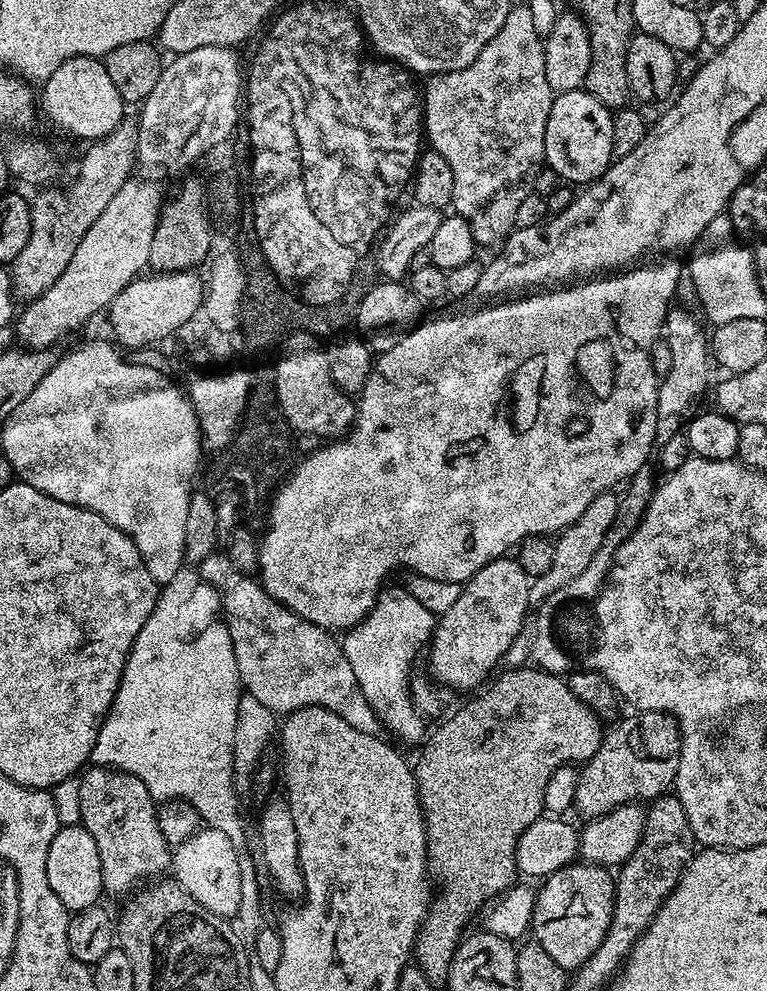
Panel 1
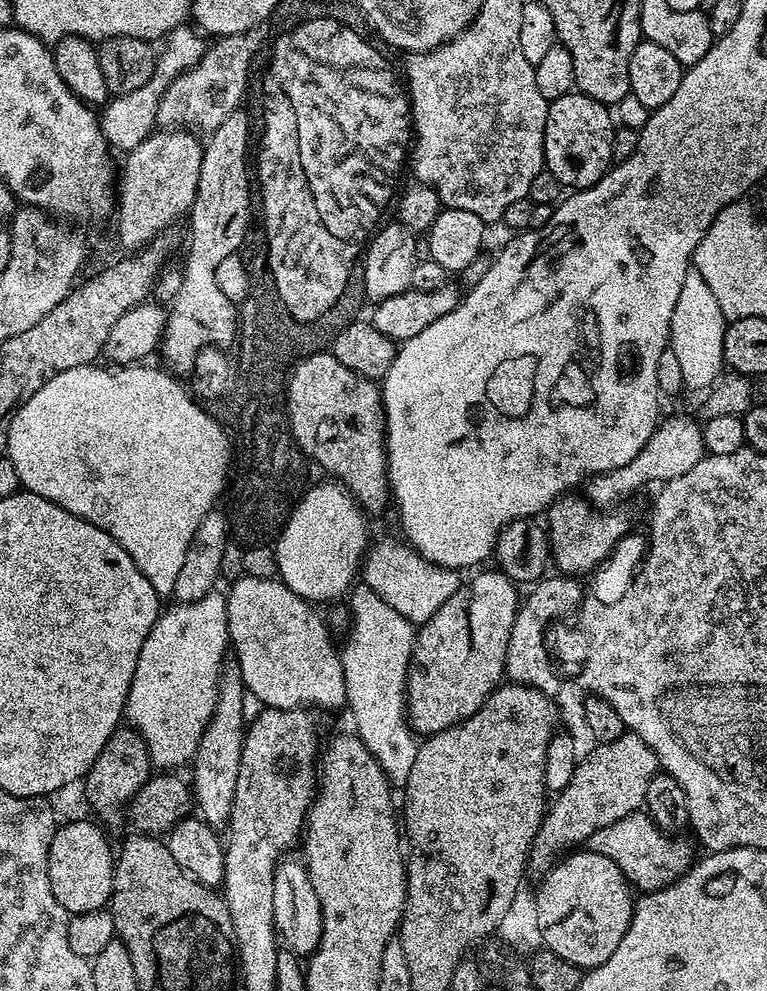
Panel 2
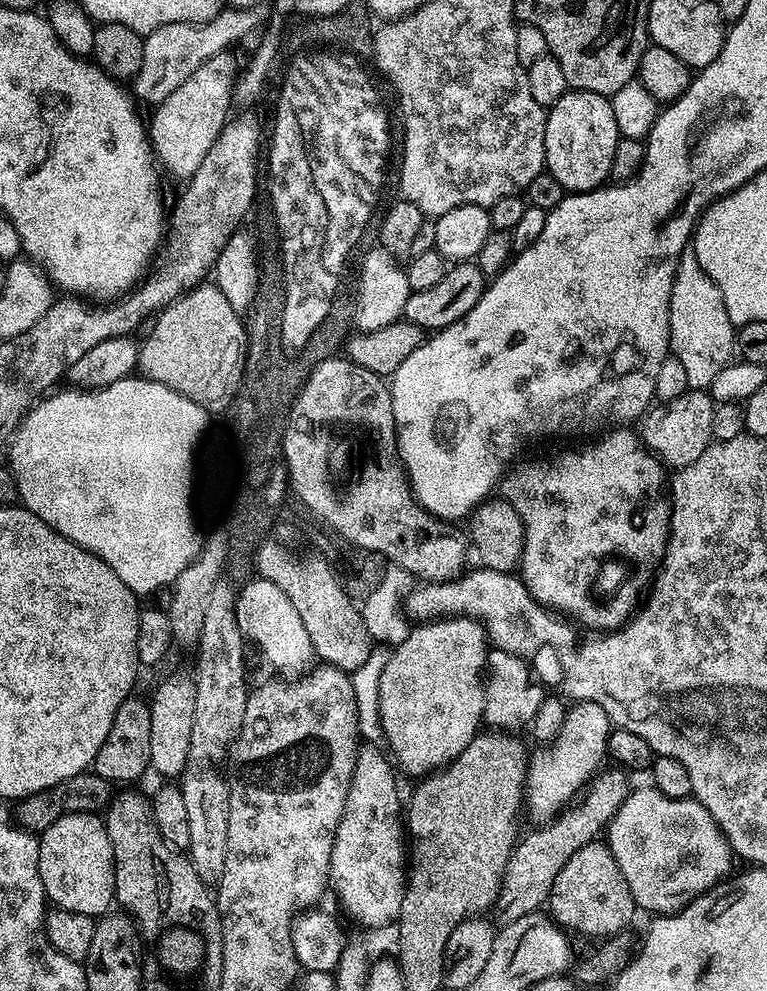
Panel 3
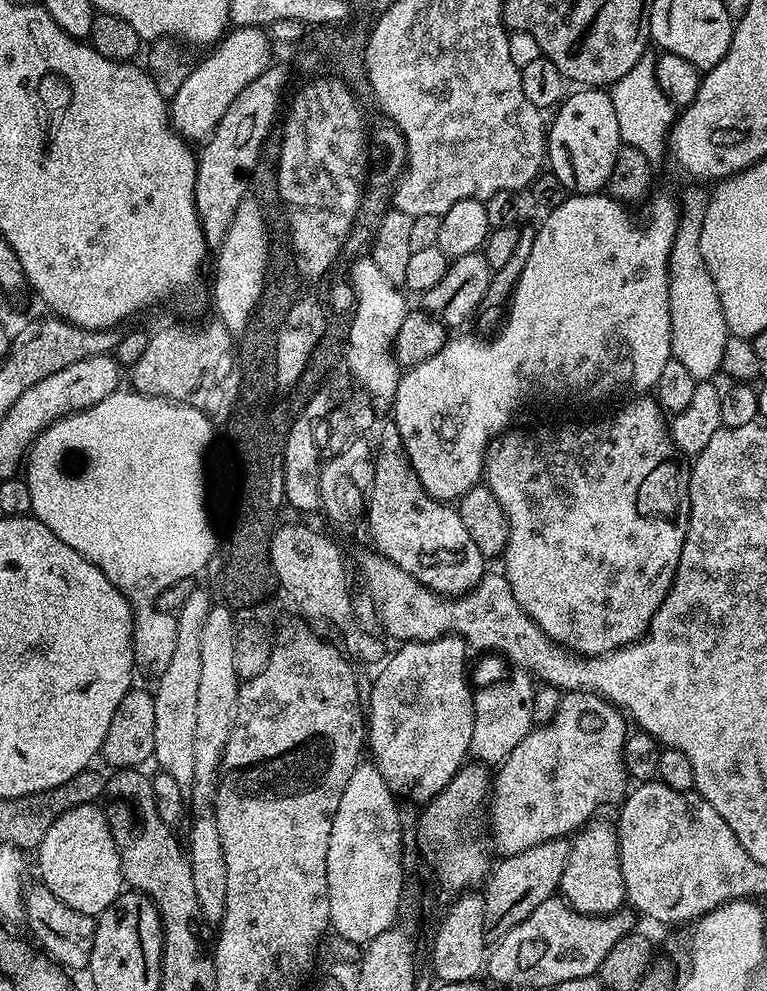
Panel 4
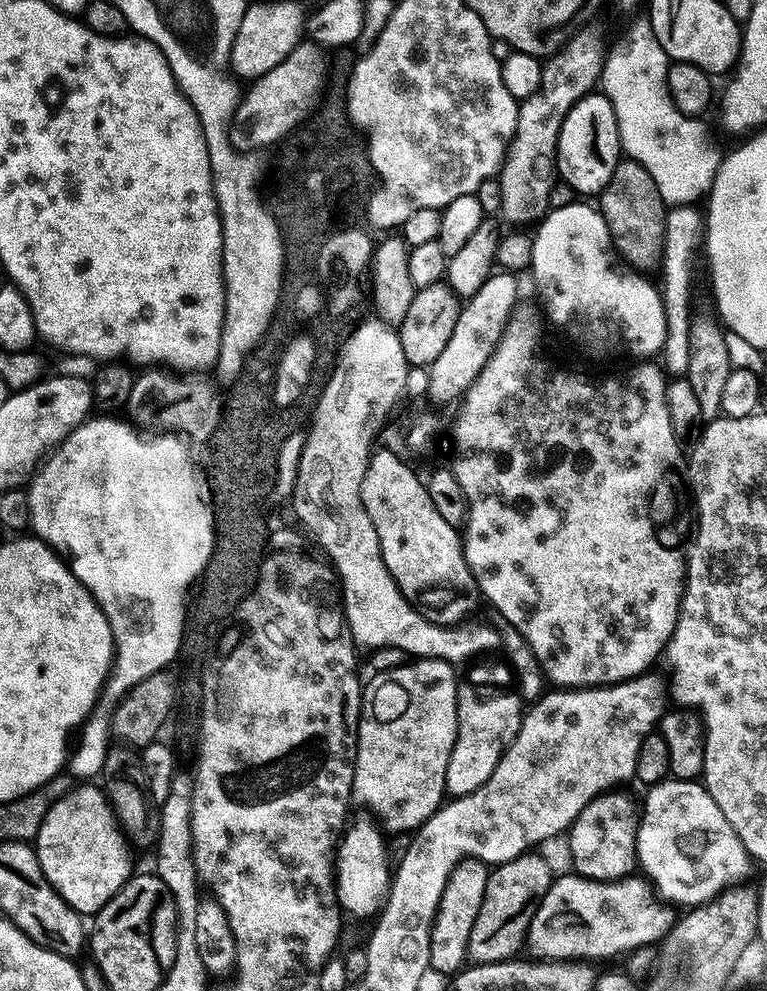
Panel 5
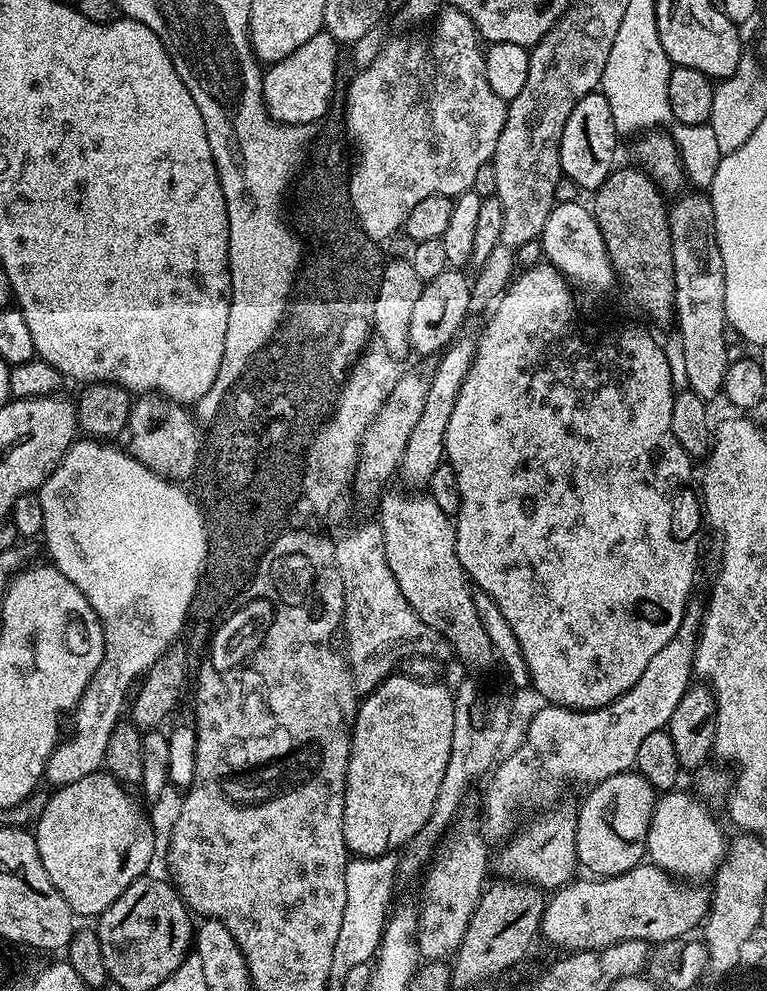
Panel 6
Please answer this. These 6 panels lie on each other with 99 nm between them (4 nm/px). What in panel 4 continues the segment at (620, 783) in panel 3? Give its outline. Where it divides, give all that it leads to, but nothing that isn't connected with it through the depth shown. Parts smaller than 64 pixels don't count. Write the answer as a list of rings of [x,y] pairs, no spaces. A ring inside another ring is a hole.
[[[567,839],[547,840],[530,850],[522,850],[513,856],[503,857],[500,865],[491,869],[483,889],[484,934],[489,941],[495,942],[505,936],[518,922],[530,918],[542,902],[557,895],[560,879],[568,861],[570,844]],[[488,888],[488,889],[487,889]]]

